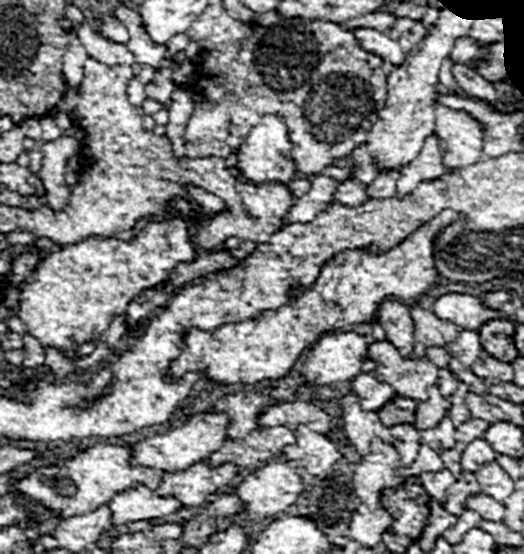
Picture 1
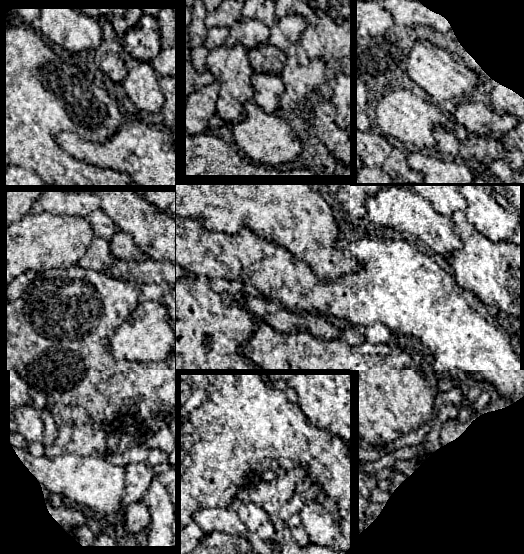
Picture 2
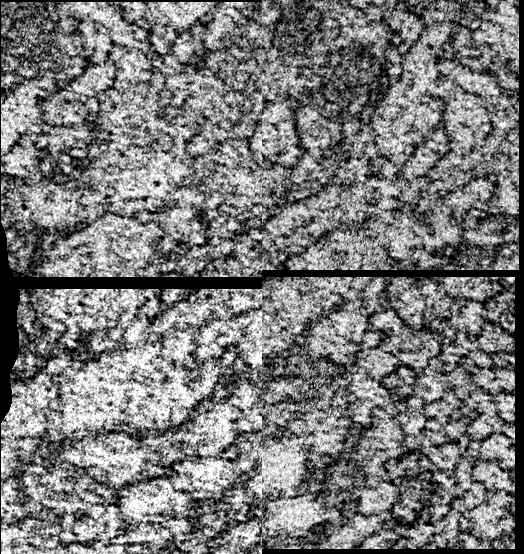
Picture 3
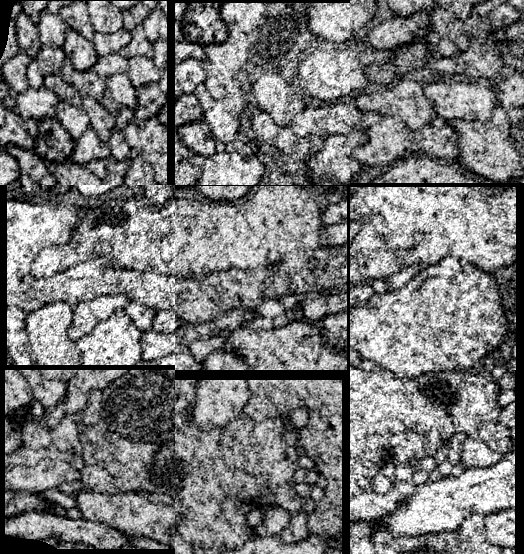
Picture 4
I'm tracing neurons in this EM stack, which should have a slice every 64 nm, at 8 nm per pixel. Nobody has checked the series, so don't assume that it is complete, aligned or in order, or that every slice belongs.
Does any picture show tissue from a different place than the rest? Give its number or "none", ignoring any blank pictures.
none

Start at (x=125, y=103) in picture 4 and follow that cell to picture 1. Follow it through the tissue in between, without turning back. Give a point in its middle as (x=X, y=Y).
(x=459, y=413)

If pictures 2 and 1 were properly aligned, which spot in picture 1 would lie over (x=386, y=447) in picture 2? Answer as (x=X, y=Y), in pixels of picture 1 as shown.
(x=20, y=270)

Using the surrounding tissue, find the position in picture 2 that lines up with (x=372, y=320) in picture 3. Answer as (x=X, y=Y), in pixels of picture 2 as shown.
(x=237, y=124)

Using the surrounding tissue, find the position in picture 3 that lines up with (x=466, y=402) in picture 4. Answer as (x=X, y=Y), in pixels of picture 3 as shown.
(x=40, y=211)

